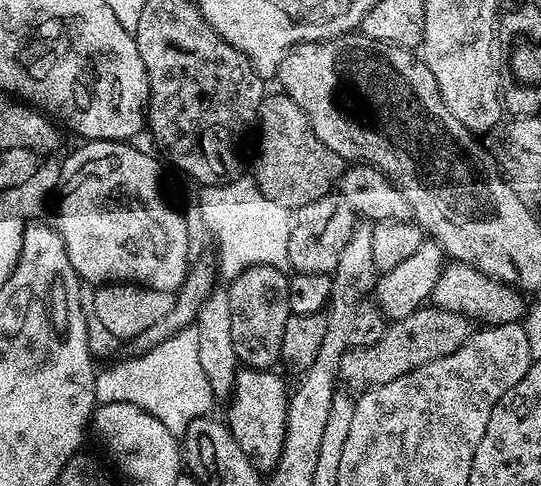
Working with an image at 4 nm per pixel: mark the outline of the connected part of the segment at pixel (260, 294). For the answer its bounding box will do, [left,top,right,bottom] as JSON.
[228,265,290,370]

